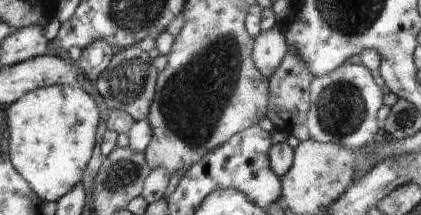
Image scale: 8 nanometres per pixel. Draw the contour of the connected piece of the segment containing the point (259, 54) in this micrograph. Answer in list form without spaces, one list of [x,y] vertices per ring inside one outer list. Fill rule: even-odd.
[[[278,23],[269,32],[257,36],[254,46],[254,62],[261,73],[269,80],[287,54],[288,44],[283,24]]]

